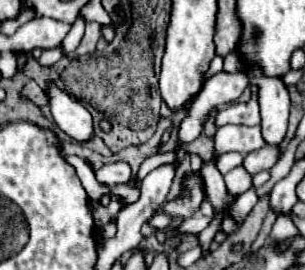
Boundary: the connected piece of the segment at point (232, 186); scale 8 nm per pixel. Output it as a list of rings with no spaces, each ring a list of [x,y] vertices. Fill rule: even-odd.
[[[239,165],[239,167],[231,169],[231,171],[225,175],[225,183],[227,183],[227,191],[229,191],[231,195],[241,195],[241,193],[245,193],[247,189],[251,189],[253,177],[251,177],[251,173],[249,173],[243,165]]]

